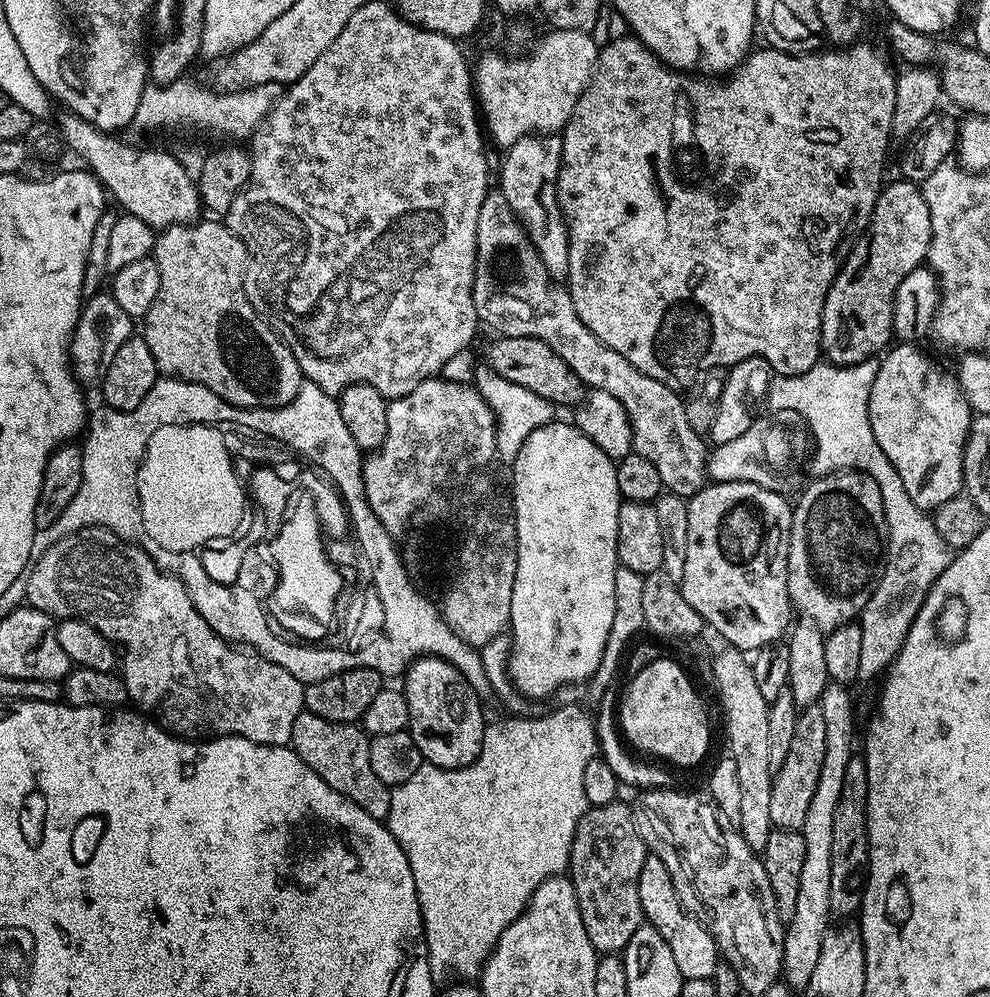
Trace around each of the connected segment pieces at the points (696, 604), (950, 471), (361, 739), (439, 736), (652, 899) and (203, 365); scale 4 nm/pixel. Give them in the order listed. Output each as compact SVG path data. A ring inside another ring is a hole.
M712 482L688 500L684 569L678 587L705 625L733 648L759 650L789 631L794 613L788 596L794 508L786 500L785 495L750 482Z
M900 342L889 347L883 353L884 361L880 369L875 369L872 377L872 389L868 399L868 413L870 414L870 426L874 430L874 438L886 454L891 471L896 471L896 480L902 486L906 486L908 500L914 502L922 510L943 509L944 504L961 495L965 487L964 480L964 448L969 437L970 407L963 395L953 394L952 388L944 384L944 380L936 377L936 372L924 364L924 355L915 343Z
M305 710L294 718L290 747L299 754L302 762L306 762L306 766L310 766L310 770L318 774L318 778L322 778L322 782L350 798L350 802L362 806L370 818L387 821L392 788L374 774L374 766L370 766L370 737L359 723L335 724Z
M425 654L411 665L410 671L403 680L402 691L408 703L407 731L411 732L425 761L439 768L464 768L467 764L476 761L484 741L486 719L484 720L484 712L480 709L481 697L476 695L466 677L448 661L441 660L438 656Z
M648 854L638 878L638 897L641 899L643 919L662 934L674 954L674 962L680 971L681 981L690 979L712 980L716 972L716 940L701 925L699 919L690 918L684 912L675 893L669 870L653 854Z
M208 219L212 220L204 220L201 224L170 225L157 235L154 259L158 266L158 294L143 321L144 341L146 346L150 346L150 354L154 354L157 369L165 377L206 386L240 408L282 408L302 387L300 367L277 329L263 315L260 317L256 313L257 305L246 291L246 277L250 272L248 247L233 229L231 232L226 225L216 221L219 219Z

